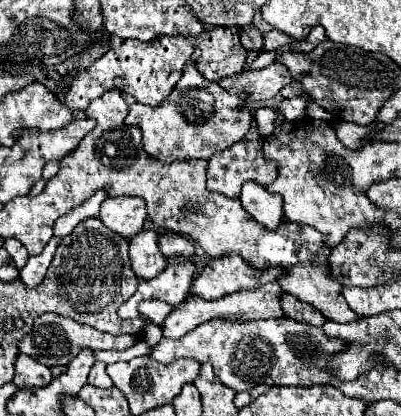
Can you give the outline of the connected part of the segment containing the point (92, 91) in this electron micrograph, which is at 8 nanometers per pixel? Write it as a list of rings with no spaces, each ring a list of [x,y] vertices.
[[[205,25],[205,31],[199,35],[163,35],[151,41],[137,41],[125,39],[121,47],[109,49],[101,59],[97,59],[89,69],[81,71],[67,93],[67,105],[71,109],[89,107],[89,103],[101,97],[109,89],[119,89],[131,93],[139,103],[149,107],[157,107],[175,87],[177,79],[181,77],[181,69],[187,63],[193,63],[199,73],[205,75],[209,81],[217,81],[225,75],[239,73],[245,67],[247,49],[241,45],[239,29],[237,27],[211,27]]]

